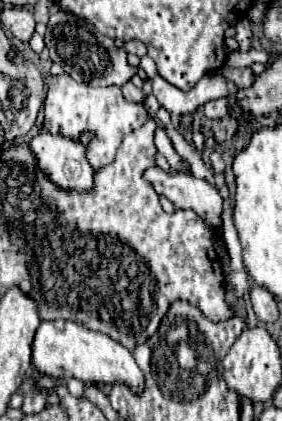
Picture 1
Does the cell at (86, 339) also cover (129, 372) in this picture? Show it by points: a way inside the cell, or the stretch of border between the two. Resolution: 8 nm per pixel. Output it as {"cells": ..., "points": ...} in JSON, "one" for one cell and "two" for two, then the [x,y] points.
{"cells":"one","points":[[107,352],[124,357]]}

